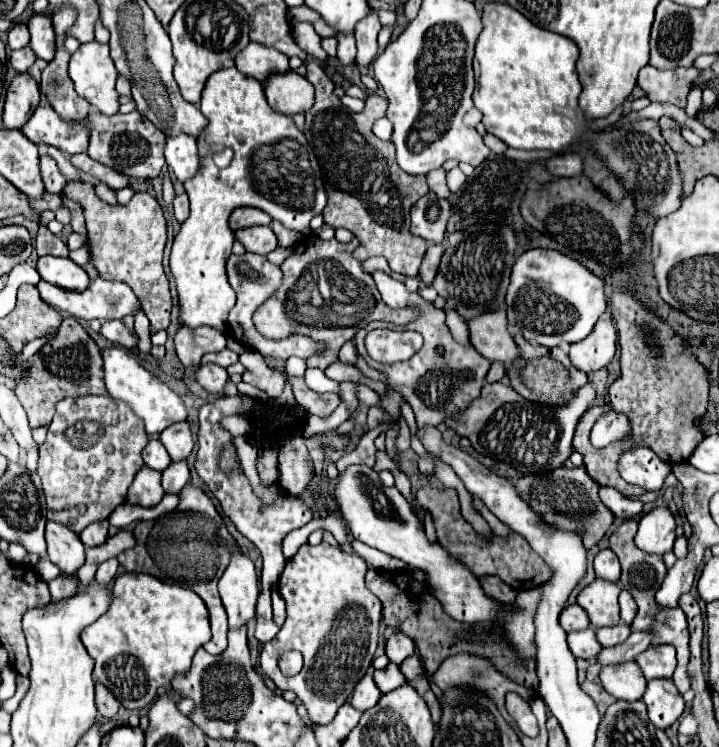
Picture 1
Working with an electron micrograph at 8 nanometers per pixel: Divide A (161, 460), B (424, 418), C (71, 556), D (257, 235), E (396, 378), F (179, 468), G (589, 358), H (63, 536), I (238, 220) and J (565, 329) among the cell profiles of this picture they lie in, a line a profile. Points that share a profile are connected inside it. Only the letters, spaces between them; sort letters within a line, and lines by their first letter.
A
B E
C H
D
F
G
I
J

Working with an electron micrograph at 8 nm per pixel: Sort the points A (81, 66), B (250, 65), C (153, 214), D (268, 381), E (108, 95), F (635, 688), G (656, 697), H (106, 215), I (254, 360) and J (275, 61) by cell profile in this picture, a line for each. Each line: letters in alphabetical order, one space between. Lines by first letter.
A E
B J
C H
D I
F
G

